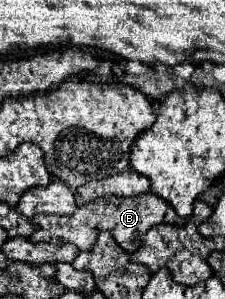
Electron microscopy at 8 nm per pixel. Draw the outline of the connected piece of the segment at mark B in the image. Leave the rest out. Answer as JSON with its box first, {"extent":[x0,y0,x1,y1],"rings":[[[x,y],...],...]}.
{"extent":[29,193,181,251],"rings":[[[143,193],[139,197],[115,197],[115,195],[107,195],[107,197],[99,197],[87,205],[81,205],[73,215],[37,215],[33,217],[33,223],[37,225],[37,231],[29,237],[29,241],[45,241],[45,243],[73,243],[77,249],[87,251],[93,247],[97,233],[107,229],[111,231],[111,235],[115,237],[115,241],[127,251],[135,251],[141,237],[155,225],[161,223],[177,223],[177,219],[181,219],[175,209],[163,201],[161,197],[153,195],[153,193]]]}

